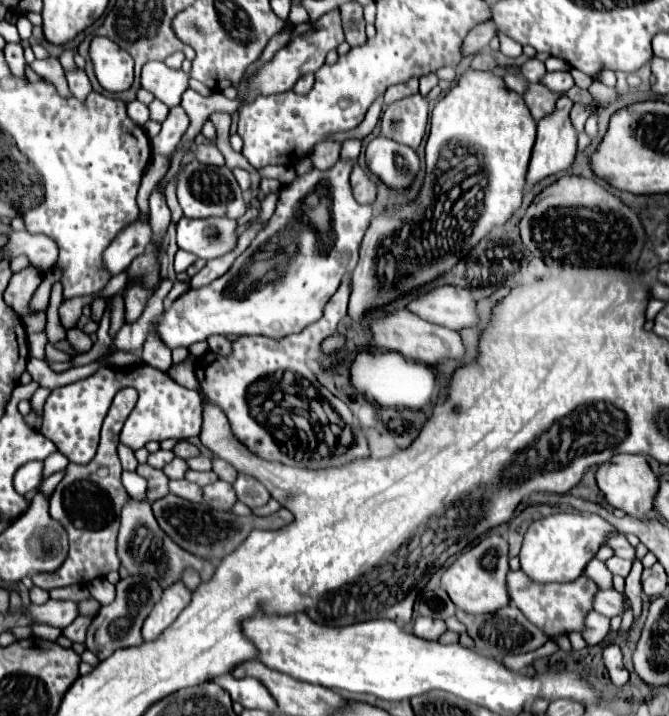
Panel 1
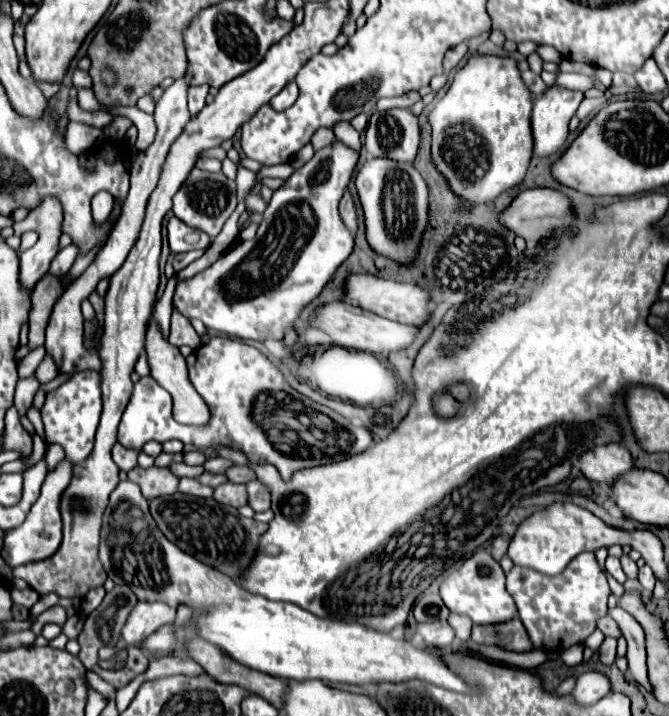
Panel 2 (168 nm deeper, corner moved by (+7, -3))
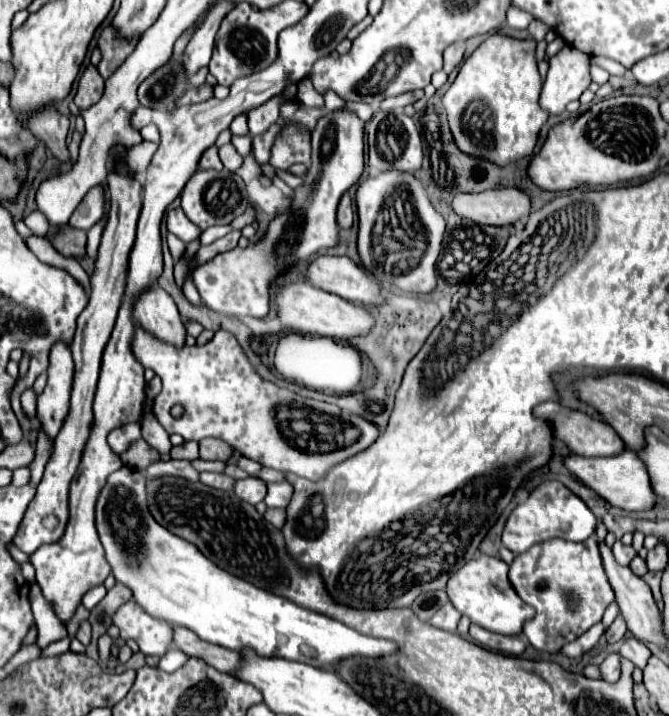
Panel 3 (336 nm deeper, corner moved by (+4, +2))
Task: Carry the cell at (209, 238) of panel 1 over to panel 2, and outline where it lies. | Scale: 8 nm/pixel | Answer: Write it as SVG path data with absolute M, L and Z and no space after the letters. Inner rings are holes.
M170 217L166 229L168 229L168 241L170 241L172 253L184 253L184 251L192 251L192 249L206 249L210 245L210 237L204 231L188 227L178 217Z

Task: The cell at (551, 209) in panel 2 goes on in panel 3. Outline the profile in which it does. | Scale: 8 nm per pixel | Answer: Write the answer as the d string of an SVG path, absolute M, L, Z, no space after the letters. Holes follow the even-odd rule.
M519 188L459 194L453 198L451 206L459 216L491 226L509 226L531 214L531 198Z

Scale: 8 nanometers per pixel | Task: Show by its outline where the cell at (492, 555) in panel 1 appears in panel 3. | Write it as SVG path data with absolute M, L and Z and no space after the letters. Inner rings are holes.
M479 554L477 558L469 560L463 568L451 574L447 582L447 594L451 604L461 614L469 616L473 624L479 624L493 632L503 632L513 636L515 632L521 634L523 620L529 620L535 614L535 610L523 604L523 600L519 600L517 592L511 588L511 582L507 580L507 570L509 566L501 558Z

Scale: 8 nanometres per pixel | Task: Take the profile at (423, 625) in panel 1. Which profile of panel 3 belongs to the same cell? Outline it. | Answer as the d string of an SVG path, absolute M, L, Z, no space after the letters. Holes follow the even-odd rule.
M447 604L445 608L441 608L441 610L429 620L429 624L435 626L435 628L441 628L441 630L445 630L445 632L455 632L455 630L457 630L457 624L459 624L459 618L461 618L461 614L455 612L455 608L453 608L451 604Z

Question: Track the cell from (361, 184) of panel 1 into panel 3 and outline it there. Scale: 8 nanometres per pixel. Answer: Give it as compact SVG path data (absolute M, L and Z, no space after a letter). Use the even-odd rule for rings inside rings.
M345 192L343 198L341 198L341 202L339 202L337 222L339 222L341 228L351 228L353 226L353 218L355 218L355 214L353 214L353 202L351 202L349 194Z

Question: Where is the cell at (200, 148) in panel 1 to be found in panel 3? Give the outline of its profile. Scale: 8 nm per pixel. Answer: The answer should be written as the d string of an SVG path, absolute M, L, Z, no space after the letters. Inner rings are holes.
M215 146L207 148L207 152L201 156L199 168L201 168L201 170L207 170L207 168L211 168L211 170L221 170L221 168L223 168L223 164L221 164L221 160L219 160L219 156L217 156L217 148L215 148Z

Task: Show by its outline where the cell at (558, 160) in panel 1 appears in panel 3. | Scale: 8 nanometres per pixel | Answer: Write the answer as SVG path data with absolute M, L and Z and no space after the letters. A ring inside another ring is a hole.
M565 46L549 60L549 72L539 104L549 112L549 116L559 116L569 102L579 100L589 84L589 56Z

